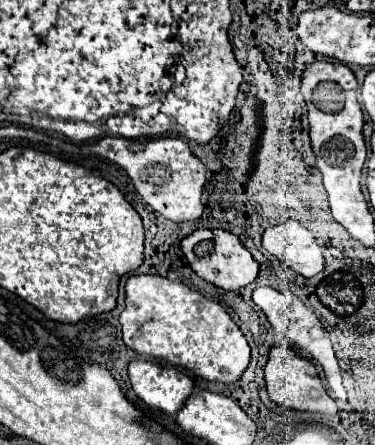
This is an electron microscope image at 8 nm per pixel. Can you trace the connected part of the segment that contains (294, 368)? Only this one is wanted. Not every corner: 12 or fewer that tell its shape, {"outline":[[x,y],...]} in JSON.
{"outline":[[274,345],[268,397],[282,407],[334,415],[316,367]]}

